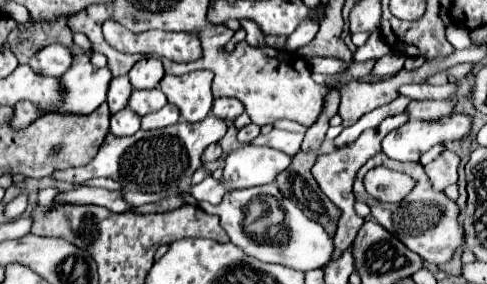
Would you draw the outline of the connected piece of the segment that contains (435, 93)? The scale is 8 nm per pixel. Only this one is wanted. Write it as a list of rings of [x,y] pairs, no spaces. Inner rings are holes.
[[[409,83],[409,85],[401,85],[397,89],[399,95],[405,95],[405,97],[411,97],[411,99],[447,99],[455,93],[457,85],[455,83],[447,83],[447,85],[441,85],[441,87],[433,87],[433,85],[417,85],[417,83]]]

